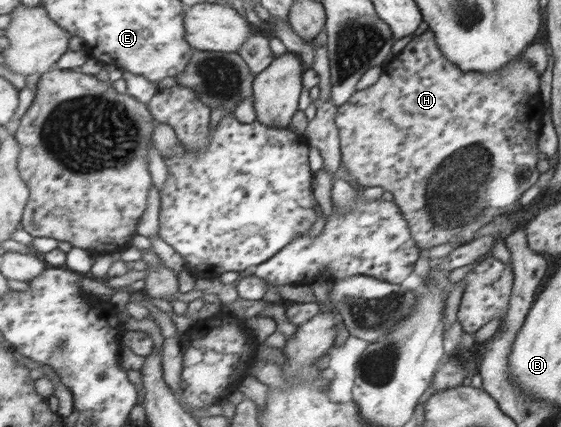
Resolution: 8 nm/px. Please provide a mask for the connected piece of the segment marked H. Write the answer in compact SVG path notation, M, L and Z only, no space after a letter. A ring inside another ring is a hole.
M427 29L420 36L413 36L404 48L395 54L393 60L382 66L382 73L371 86L357 88L341 106L337 106L334 124L339 138L340 162L343 163L347 174L364 189L380 187L383 191L393 195L392 202L408 221L412 239L416 240L417 248L430 249L432 246L445 244L445 242L457 242L459 245L468 243L481 226L491 222L501 212L514 213L517 211L520 208L519 198L539 176L535 170L535 164L537 164L537 154L539 154L537 136L539 136L539 128L541 128L539 120L541 120L543 106L541 106L541 100L535 98L535 96L539 96L537 84L539 84L539 76L535 74L532 64L524 58L505 65L499 72L491 75L481 71L465 72L461 70L444 56L436 44L433 31ZM517 146L525 146L521 160L517 160Z

